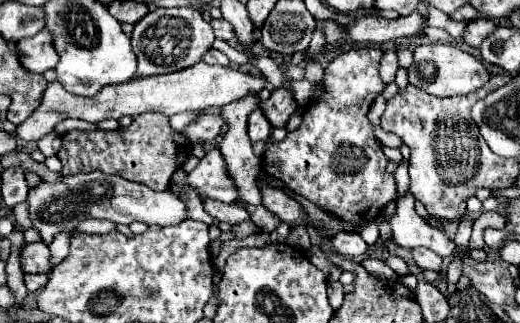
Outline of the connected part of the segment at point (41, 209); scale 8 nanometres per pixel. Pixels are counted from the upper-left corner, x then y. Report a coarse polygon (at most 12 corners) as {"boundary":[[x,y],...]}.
{"boundary":[[99,170],[39,182],[27,210],[45,246],[87,218],[175,226],[169,190]]}

